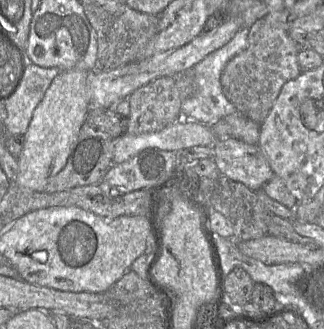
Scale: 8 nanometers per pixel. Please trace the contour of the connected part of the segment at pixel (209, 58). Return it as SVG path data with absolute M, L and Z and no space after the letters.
M242 28L223 47L212 52L195 64L191 71L196 84L195 93L182 101L181 113L183 119L189 119L201 124L211 125L224 117L237 113L235 106L224 96L221 86L221 74L226 64L247 46L248 29Z

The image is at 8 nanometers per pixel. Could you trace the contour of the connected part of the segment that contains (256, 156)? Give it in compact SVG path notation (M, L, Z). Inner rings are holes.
M234 137L217 140L213 160L220 176L239 182L257 192L274 176L258 145L244 143Z

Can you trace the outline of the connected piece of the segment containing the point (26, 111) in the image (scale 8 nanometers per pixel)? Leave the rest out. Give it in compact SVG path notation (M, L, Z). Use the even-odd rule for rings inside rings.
M27 59L23 61L23 76L16 92L4 102L7 117L4 129L7 135L24 135L28 130L35 108L43 99L60 69L42 68Z

